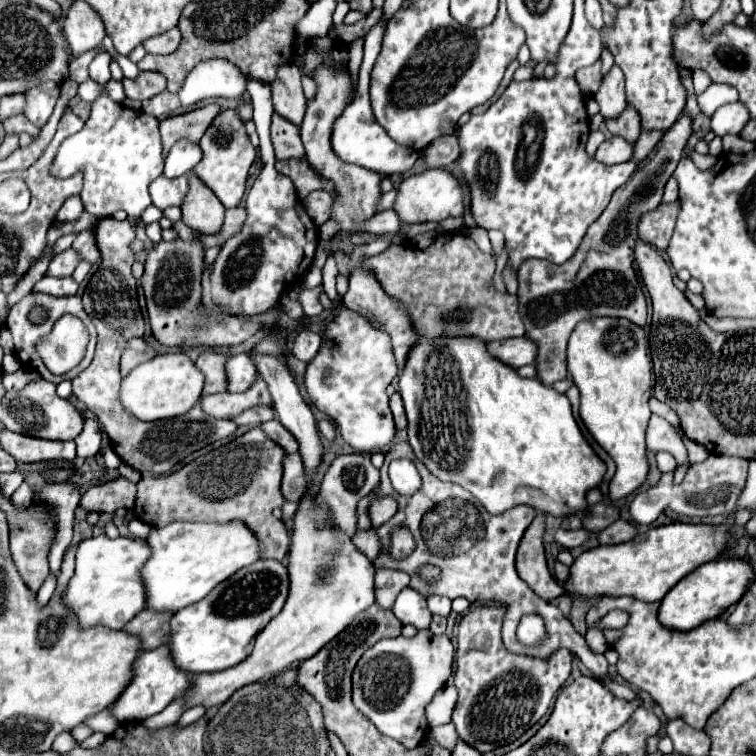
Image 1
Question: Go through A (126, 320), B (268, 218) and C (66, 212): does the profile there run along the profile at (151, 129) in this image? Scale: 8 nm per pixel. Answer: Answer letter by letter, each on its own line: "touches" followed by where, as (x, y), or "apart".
A: touches (95, 216)
B: apart
C: touches (81, 202)

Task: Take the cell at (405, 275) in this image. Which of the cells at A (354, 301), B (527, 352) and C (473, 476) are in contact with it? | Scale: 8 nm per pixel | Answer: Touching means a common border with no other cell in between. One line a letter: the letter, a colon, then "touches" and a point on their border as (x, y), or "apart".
A: touches (391, 296)
B: touches (505, 338)
C: touches (451, 336)

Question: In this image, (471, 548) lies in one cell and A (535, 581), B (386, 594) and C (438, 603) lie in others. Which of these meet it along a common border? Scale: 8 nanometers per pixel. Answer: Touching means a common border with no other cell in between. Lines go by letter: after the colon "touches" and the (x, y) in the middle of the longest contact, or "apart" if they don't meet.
A: touches (517, 570)
B: touches (397, 570)
C: touches (440, 595)

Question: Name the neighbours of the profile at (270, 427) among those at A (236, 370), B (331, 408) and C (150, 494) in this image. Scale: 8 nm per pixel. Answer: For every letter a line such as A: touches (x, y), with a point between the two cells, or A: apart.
A: apart
B: apart
C: touches (273, 439)

